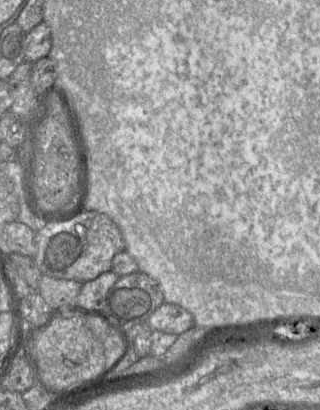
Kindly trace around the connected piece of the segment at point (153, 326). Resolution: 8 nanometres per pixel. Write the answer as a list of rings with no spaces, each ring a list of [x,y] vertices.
[[[163,302],[149,317],[146,324],[152,331],[180,335],[194,325],[193,316],[184,308]]]

